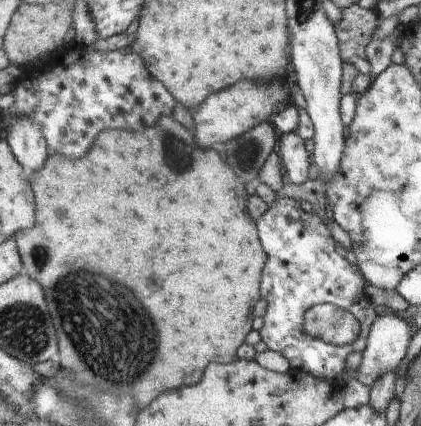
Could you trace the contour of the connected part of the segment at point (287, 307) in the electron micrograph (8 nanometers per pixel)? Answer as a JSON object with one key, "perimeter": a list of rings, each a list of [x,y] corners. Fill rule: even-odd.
{"perimeter":[[[274,200],[268,205],[266,213],[257,220],[257,231],[262,231],[262,247],[270,251],[270,263],[266,263],[266,271],[262,271],[261,282],[263,299],[267,301],[263,325],[259,330],[261,340],[272,349],[281,353],[290,363],[290,371],[295,367],[314,377],[341,383],[345,379],[345,363],[352,352],[362,352],[368,345],[368,329],[370,323],[377,319],[376,311],[372,309],[370,301],[364,303],[364,277],[357,265],[344,263],[344,257],[336,253],[336,243],[328,231],[328,227],[316,217],[313,212],[307,213],[300,209],[299,201]],[[318,304],[332,304],[351,312],[361,324],[361,333],[349,344],[337,346],[314,338],[304,331],[304,317],[310,309]]]}

